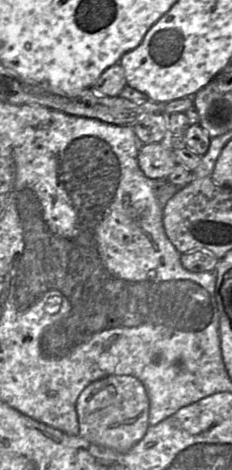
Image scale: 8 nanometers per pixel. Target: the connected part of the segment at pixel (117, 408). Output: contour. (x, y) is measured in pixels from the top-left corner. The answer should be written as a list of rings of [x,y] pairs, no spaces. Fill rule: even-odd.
[[[109,375],[91,382],[76,402],[79,436],[120,453],[129,451],[145,435],[149,397],[143,383],[132,375]]]

